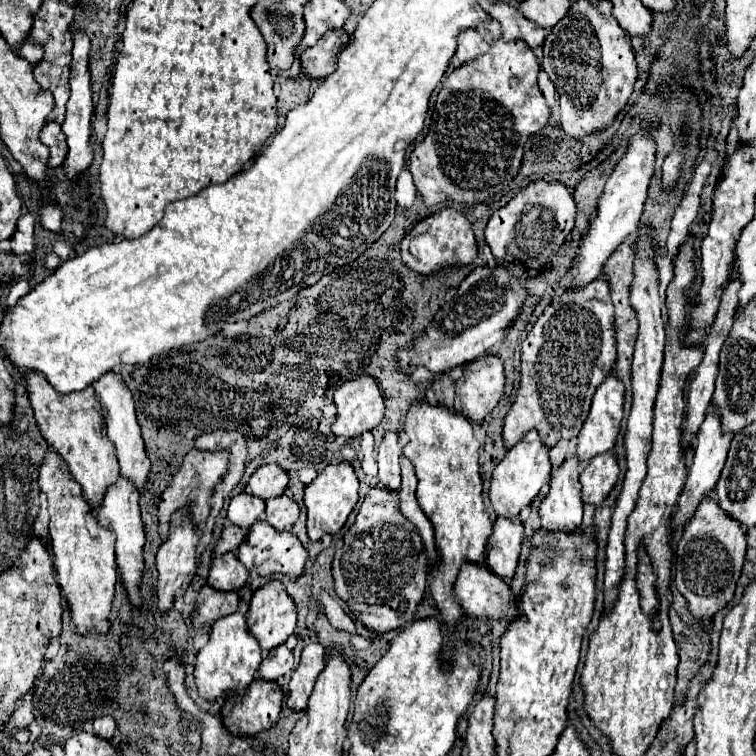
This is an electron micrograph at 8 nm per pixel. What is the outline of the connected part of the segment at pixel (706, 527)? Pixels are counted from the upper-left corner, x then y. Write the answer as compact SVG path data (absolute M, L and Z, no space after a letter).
M710 494L708 498L702 500L698 512L686 524L674 560L674 584L678 592L688 600L688 610L696 620L712 618L732 600L744 564L744 554L746 554L744 528L726 512L722 512L718 502L714 500L714 494Z

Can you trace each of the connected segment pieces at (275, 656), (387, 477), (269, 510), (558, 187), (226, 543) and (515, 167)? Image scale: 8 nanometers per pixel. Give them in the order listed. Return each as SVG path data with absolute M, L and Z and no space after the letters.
M282 644L266 654L266 658L262 660L262 664L258 668L258 676L262 680L278 680L278 678L286 676L292 668L294 668L292 652L286 648L286 644Z
M388 432L378 450L378 478L384 490L398 490L400 486L400 466L398 458L402 454L400 436L396 432Z
M284 492L278 498L266 500L266 522L274 530L288 530L298 520L298 504L290 492Z
M536 180L520 190L504 208L496 210L484 230L486 244L490 246L496 264L522 262L526 270L542 270L562 246L564 238L574 228L576 204L570 190L560 182Z
M228 524L228 526L224 528L218 544L214 546L214 554L216 554L216 556L222 556L222 554L226 554L226 552L236 552L236 548L242 544L242 540L244 540L244 532L242 532L238 526Z
M498 40L490 46L486 56L452 70L444 82L446 86L442 86L438 94L428 134L410 154L410 172L426 206L448 200L460 204L480 204L512 182L522 166L524 144L528 138L538 134L550 118L550 108L538 90L538 72L540 66L534 52L520 40Z

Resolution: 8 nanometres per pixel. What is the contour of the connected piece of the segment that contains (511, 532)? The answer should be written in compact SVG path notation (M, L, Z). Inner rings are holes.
M498 518L488 540L486 566L502 580L512 580L516 574L520 546L524 540L524 526L520 518Z

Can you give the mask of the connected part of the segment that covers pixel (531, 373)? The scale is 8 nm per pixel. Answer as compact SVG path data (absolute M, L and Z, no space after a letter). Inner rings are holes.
M606 276L588 284L582 290L566 290L556 302L552 302L544 314L536 320L534 328L522 342L522 362L520 362L520 388L510 412L504 418L502 440L510 450L518 444L530 430L538 430L542 442L554 448L558 440L574 438L582 430L588 416L592 396L596 388L606 380L616 362L616 340L614 340L614 306L610 302L610 290Z

